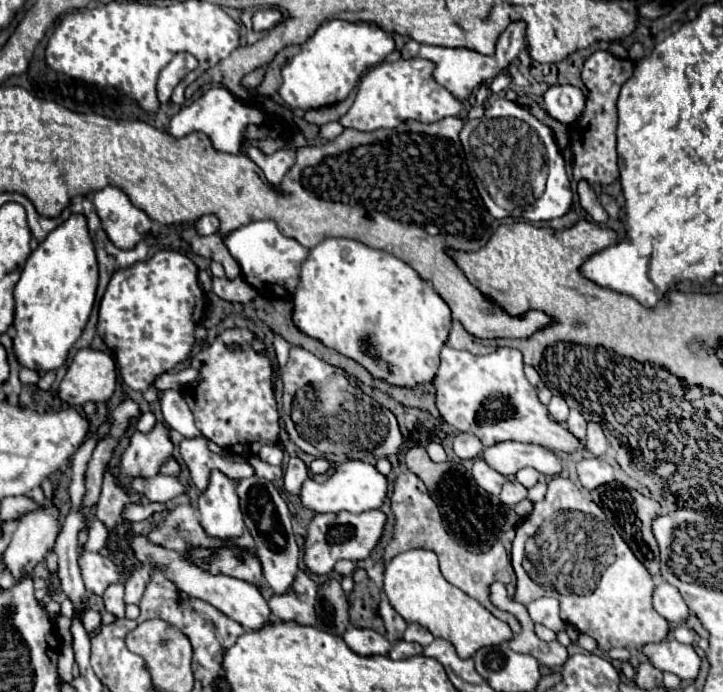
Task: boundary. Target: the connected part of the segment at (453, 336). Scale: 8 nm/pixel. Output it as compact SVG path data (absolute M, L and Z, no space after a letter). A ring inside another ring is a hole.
M453 323L447 345L451 345L453 349L465 349L475 355L485 355L495 349L495 343L475 343L475 337L469 335L461 323Z

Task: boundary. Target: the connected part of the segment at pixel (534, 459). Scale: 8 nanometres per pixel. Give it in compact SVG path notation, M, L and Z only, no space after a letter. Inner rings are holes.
M503 441L483 451L483 459L493 467L497 473L511 477L523 467L533 467L547 477L557 477L563 473L563 463L555 455L541 445L533 443L519 443L519 441Z

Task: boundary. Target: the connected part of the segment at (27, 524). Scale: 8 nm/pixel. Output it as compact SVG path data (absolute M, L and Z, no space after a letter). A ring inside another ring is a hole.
M39 507L33 513L23 515L13 533L13 541L5 549L1 563L13 579L23 579L31 575L35 565L45 559L47 551L53 549L55 537L59 533L59 511L55 507Z

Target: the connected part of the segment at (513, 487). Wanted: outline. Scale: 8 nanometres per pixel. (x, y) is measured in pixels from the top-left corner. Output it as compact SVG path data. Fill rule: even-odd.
M507 481L505 485L503 485L503 489L501 489L501 493L499 493L499 499L501 499L501 503L505 503L505 505L515 505L515 503L519 503L519 501L523 501L527 497L527 489L519 483L519 481Z

